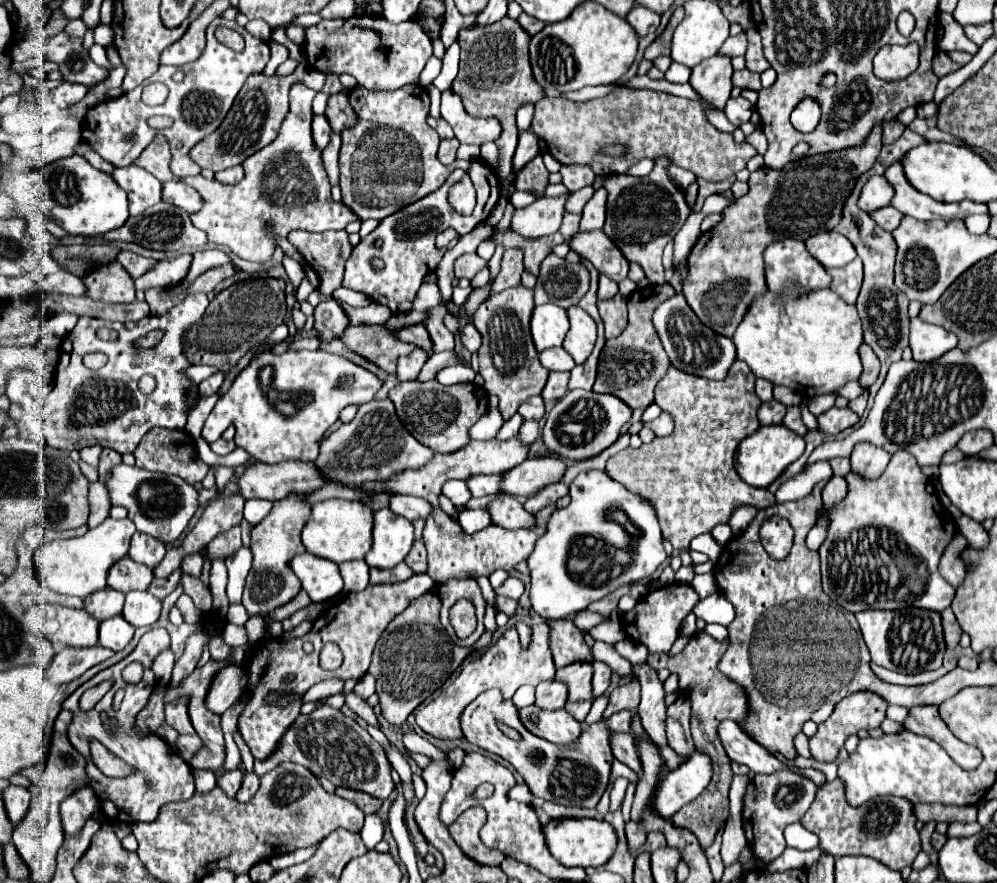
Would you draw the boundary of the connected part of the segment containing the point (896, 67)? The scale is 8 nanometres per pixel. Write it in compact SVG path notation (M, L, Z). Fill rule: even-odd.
M918 44L884 46L874 56L874 74L882 80L900 80L918 68Z

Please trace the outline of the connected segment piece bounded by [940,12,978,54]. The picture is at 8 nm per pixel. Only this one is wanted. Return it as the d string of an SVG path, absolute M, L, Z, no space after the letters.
M940 12L940 26L944 28L944 36L940 40L940 48L944 52L952 52L952 50L964 50L968 54L976 54L978 52L978 46L964 36L962 26L954 20L952 14Z

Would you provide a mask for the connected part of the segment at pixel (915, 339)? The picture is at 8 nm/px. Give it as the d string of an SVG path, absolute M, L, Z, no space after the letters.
M920 318L910 320L910 348L914 354L914 360L918 362L930 362L946 354L956 346L956 336L942 326L924 322Z

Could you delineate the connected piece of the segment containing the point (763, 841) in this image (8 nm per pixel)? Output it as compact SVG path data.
M778 770L768 776L754 776L744 796L742 822L748 844L752 846L758 860L770 862L784 852L784 828L792 822L800 822L814 800L816 788L818 786L814 786L812 780L790 770Z

